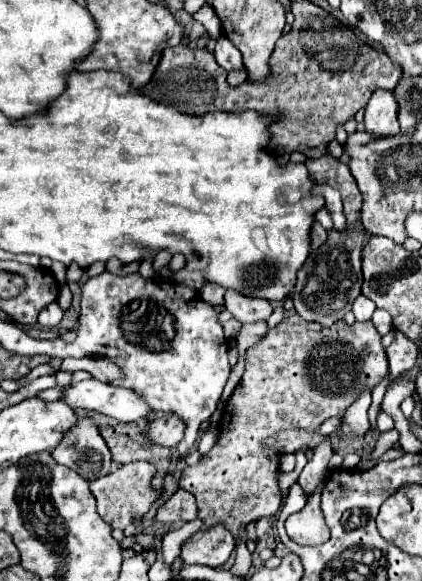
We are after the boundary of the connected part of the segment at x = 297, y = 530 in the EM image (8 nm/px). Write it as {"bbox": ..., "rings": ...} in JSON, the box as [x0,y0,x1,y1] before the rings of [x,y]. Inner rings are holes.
{"bbox":[287,479,329,545],"rings":[[[325,479],[319,483],[319,487],[311,493],[307,507],[293,515],[291,519],[287,519],[287,533],[295,543],[303,543],[303,545],[319,545],[325,543],[329,539],[329,527],[323,521],[323,511],[319,507],[321,501],[321,493],[325,489]],[[293,519],[297,519],[297,525],[293,523]]]}

